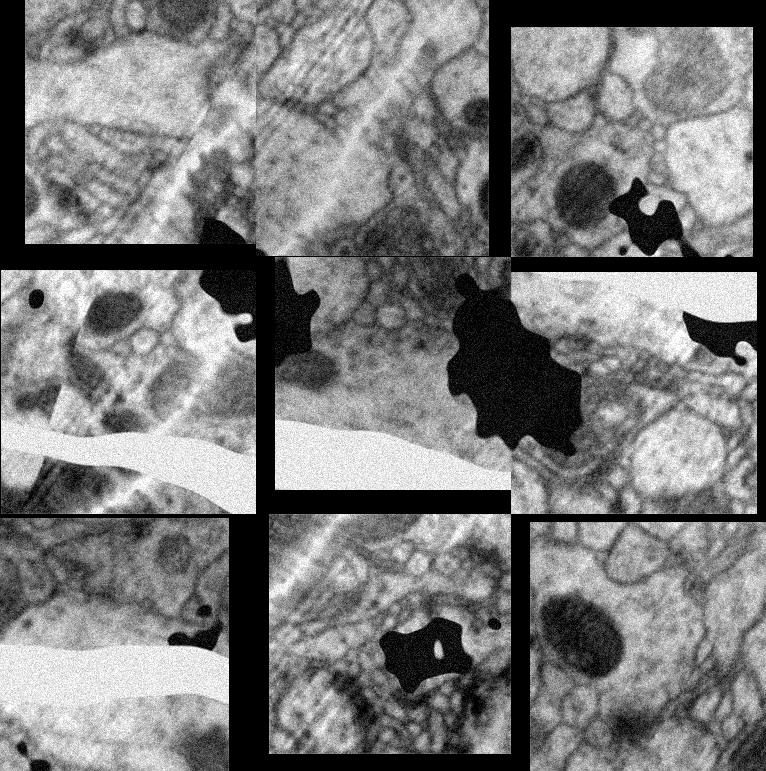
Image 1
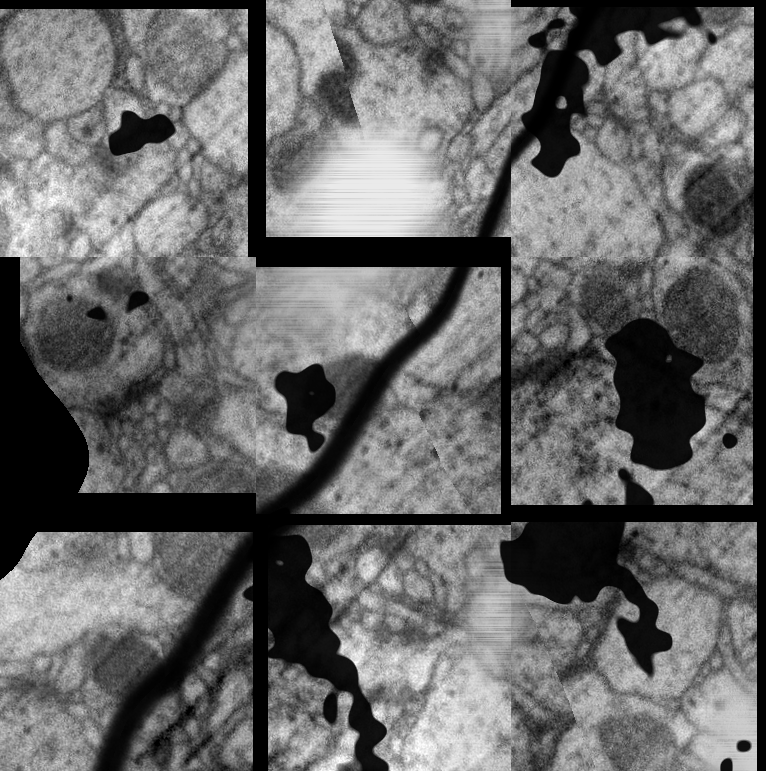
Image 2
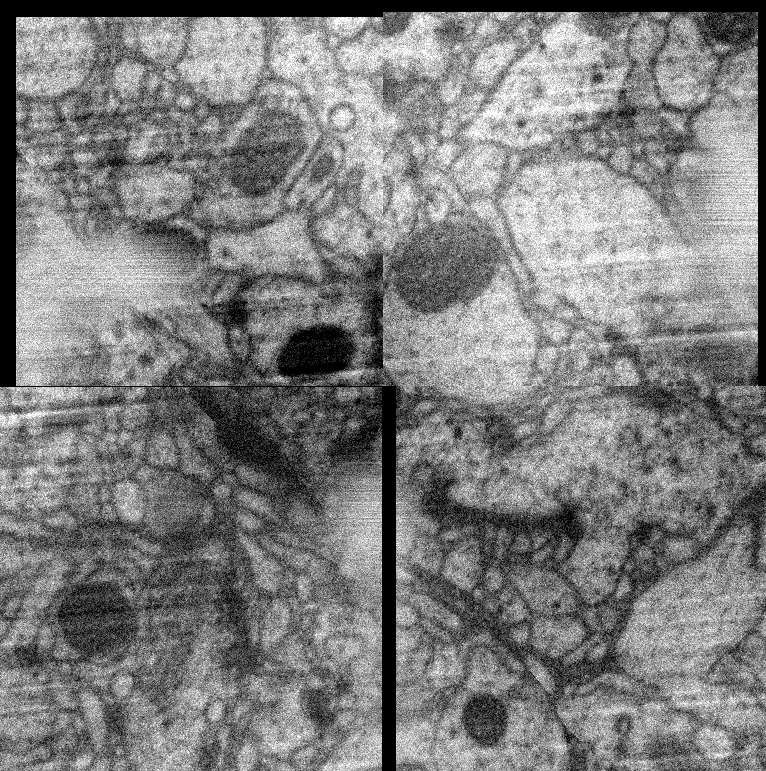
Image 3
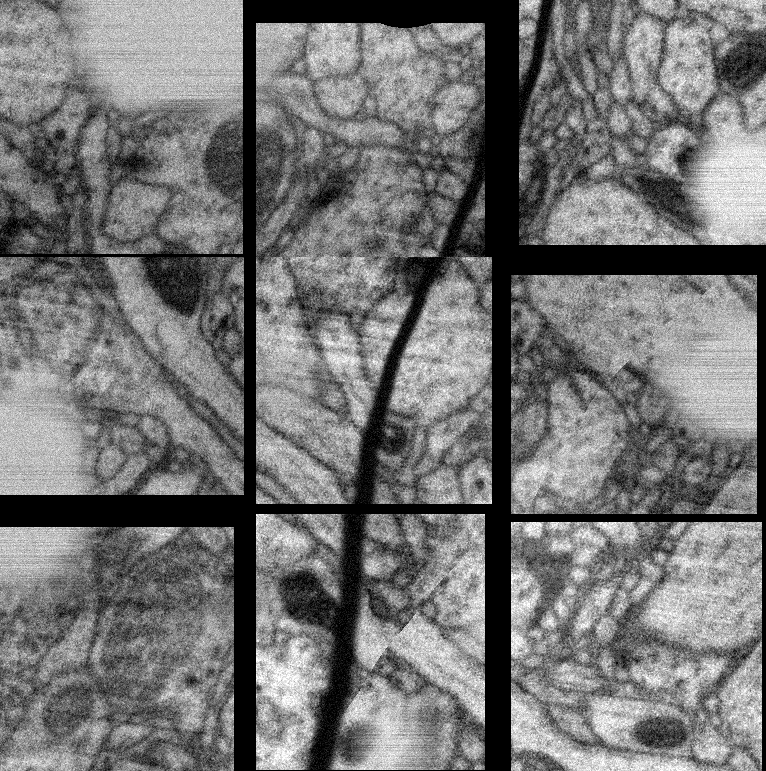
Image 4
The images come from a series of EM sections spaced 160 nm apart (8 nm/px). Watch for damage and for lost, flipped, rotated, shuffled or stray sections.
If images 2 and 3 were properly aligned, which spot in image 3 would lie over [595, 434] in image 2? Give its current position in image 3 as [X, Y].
[632, 458]

